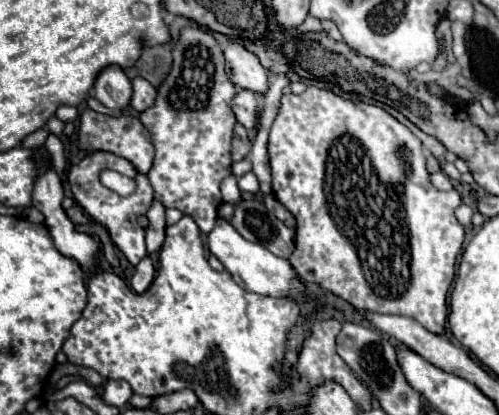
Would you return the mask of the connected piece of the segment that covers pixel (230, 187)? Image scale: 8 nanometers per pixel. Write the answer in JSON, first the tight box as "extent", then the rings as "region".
{"extent":[221,174,241,206],"region":[[[231,174],[227,180],[221,182],[221,192],[223,192],[223,200],[237,206],[241,202],[241,194],[237,188],[237,178]]]}

